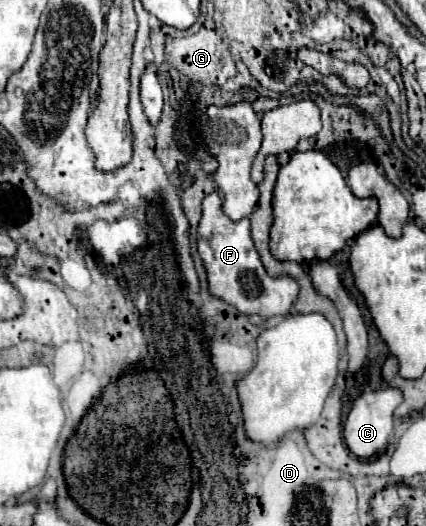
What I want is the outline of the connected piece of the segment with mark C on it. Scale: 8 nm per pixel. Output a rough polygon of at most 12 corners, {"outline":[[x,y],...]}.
{"outline":[[396,387],[364,391],[344,421],[358,459],[380,455],[402,403]]}

